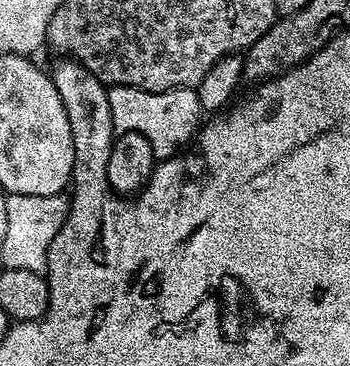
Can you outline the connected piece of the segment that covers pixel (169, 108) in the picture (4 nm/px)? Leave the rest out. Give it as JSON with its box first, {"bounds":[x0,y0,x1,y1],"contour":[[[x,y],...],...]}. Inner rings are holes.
{"bounds":[105,86,204,160],"contour":[[[112,86],[106,95],[108,104],[105,109],[110,115],[111,126],[118,132],[140,132],[154,145],[154,156],[158,160],[179,153],[197,135],[204,122],[204,111],[194,88],[161,90],[154,94],[131,86]]]}

